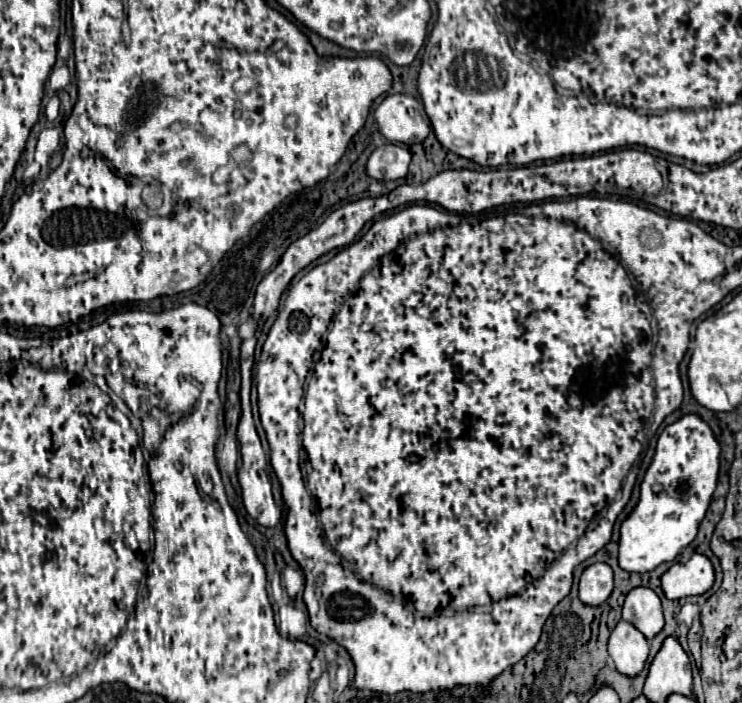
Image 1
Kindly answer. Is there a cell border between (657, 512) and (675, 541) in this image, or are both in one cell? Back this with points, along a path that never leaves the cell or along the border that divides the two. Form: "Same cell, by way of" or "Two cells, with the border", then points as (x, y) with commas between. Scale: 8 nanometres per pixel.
Same cell, by way of (662, 528)

